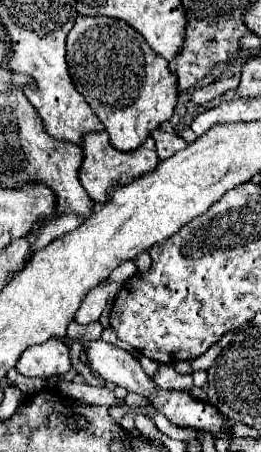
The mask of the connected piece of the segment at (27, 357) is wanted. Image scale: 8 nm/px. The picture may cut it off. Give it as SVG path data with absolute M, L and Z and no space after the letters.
M50 339L42 345L34 345L22 353L16 363L16 371L26 377L52 377L62 375L72 369L70 349L64 341Z

